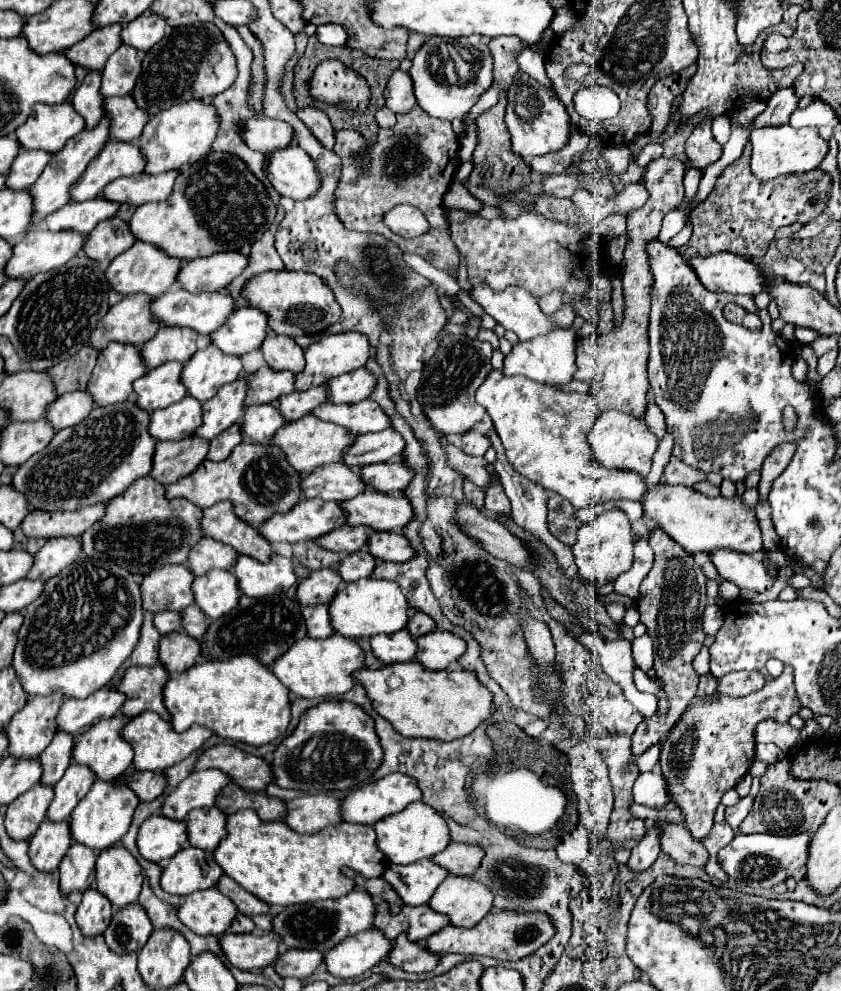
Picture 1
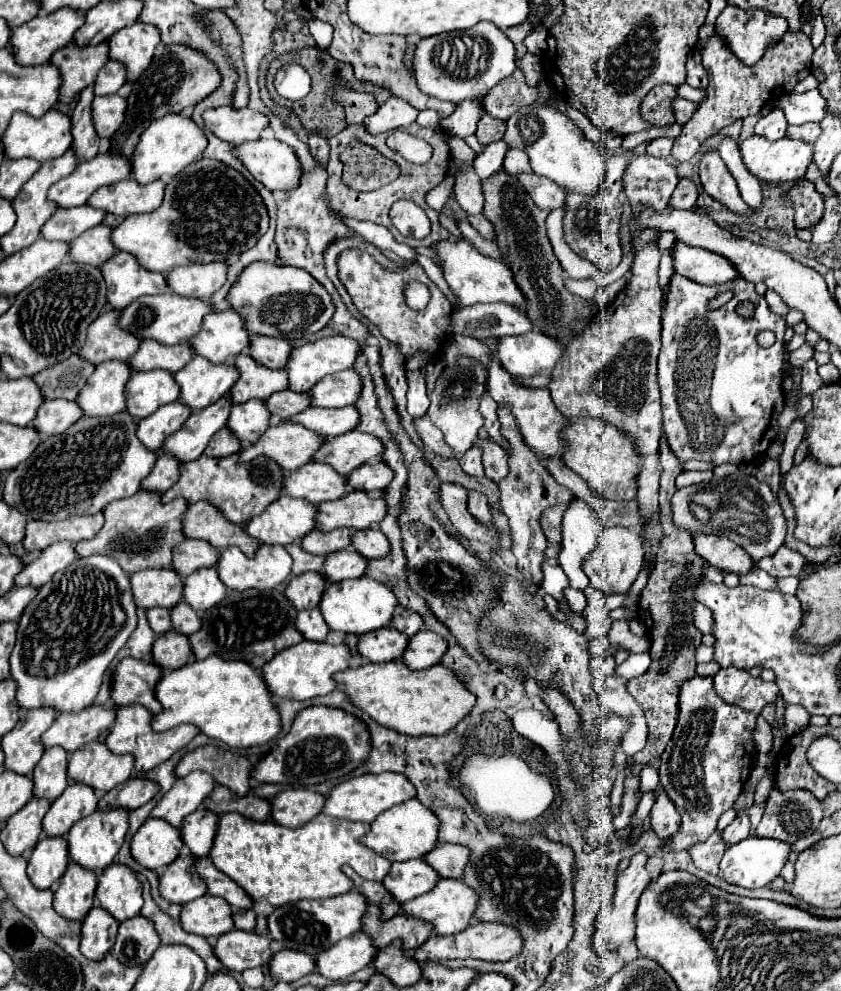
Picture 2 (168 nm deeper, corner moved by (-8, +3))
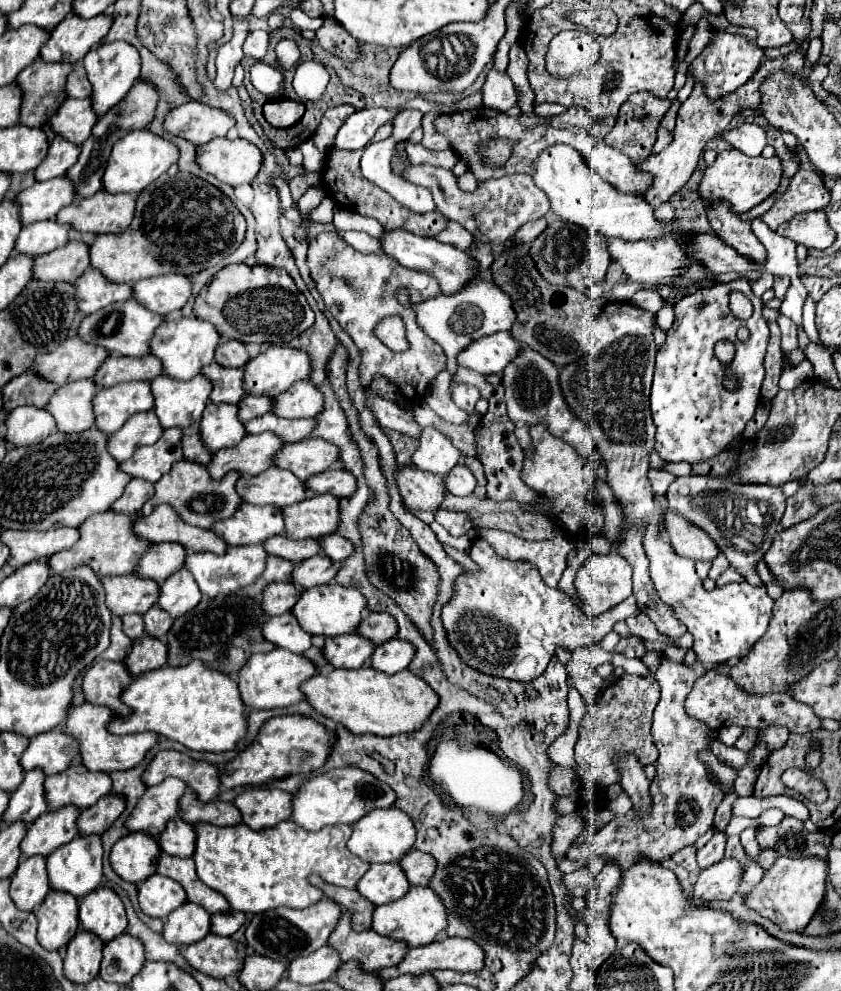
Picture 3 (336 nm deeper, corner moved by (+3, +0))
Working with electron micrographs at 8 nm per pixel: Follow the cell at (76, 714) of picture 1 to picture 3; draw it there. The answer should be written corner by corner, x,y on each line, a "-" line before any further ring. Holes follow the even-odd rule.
49,730
49,734
37,734
21,756
23,770
43,768
45,774
63,772
79,754
77,740
61,730

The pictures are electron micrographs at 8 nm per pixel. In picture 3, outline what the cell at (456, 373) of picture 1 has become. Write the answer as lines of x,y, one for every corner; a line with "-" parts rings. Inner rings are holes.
427,426
421,432
419,448
413,454
413,462
419,470
427,470
433,474
447,474
461,458
461,452
441,434
437,428

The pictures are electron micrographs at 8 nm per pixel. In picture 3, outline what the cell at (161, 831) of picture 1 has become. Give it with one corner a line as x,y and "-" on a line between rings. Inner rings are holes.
129,832
127,836
115,842
109,860
113,870
123,880
137,884
155,874
159,854
161,848
155,838
149,838
149,834

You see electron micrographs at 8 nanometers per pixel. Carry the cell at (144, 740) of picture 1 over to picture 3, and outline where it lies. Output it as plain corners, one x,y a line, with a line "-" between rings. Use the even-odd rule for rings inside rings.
81,704
71,706
69,716
65,722
65,732
73,734
81,744
81,756
83,764
89,770
101,770
101,772
113,772
113,770
131,770
133,766
139,766
145,758
145,752
149,752
157,742
159,734
127,734
127,736
115,736
109,734
107,724
115,718
111,710
105,710
105,706
93,706
93,704

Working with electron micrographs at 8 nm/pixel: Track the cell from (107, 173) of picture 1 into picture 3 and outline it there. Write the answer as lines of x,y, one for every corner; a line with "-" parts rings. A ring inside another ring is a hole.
61,176
47,182
35,182
17,194
21,204
21,222
31,224
39,220
51,220
57,212
75,200
75,186
71,178

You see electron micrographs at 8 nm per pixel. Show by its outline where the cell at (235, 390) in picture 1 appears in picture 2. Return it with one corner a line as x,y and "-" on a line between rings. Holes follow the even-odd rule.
224,397
216,401
212,407
206,407
204,411
194,411
186,419
182,429
172,433
164,441
164,445
160,447
160,451
156,451
156,455
170,455
176,457
180,463
196,461
204,453
208,439
216,431
226,427
230,407
232,407
230,399

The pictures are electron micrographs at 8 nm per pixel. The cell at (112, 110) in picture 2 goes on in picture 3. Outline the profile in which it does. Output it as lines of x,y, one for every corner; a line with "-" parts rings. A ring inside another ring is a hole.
67,98
67,102
63,102
57,114
51,118
51,128
55,130
55,134
65,136
73,144
83,144
85,138
89,138
95,122
97,114
89,98
87,100

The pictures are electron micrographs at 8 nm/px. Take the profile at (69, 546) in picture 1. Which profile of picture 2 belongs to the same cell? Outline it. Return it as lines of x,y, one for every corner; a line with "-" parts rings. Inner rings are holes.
56,543
48,549
44,549
40,553
38,559
34,559
32,563
28,563
14,579
16,587
26,587
32,585
36,589
40,589
44,583
52,581
52,575
56,571
62,571
64,567
68,567
74,559
76,559
76,551
72,543

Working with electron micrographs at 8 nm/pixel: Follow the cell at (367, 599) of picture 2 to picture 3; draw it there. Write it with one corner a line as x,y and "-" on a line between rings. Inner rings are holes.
323,584
309,590
303,590
299,602
293,608
293,614
301,622
301,626
309,634
321,634
321,636
341,636
357,630
357,626
363,620
363,610
367,608
365,596
353,588
353,586
341,586
341,584

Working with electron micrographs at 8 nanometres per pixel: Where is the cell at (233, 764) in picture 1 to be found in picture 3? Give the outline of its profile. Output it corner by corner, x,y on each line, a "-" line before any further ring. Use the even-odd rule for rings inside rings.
163,750
159,752
149,768
143,774
147,786
159,784
169,776
181,778
191,790
197,792
197,798
203,802
213,802
219,796
219,768
205,760
193,760
183,752

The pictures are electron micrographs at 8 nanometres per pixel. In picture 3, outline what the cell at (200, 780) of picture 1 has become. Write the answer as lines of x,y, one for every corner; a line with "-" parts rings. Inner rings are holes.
165,778
161,784
147,788
137,808
129,814
125,826
131,832
145,832
159,838
165,824
177,816
177,802
185,794
185,782
177,778

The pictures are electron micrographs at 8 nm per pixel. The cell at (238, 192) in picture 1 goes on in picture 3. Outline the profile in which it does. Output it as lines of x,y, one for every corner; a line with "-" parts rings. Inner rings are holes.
175,172
163,174
157,182
149,184
143,194
137,196
137,210
131,226
121,234
99,234
91,244
89,256
91,266
101,270
111,282
137,282
149,276
159,274
185,274
195,276
201,270
219,264
225,256
233,254
245,238
245,218
237,210
237,206
213,184
193,176
189,172

